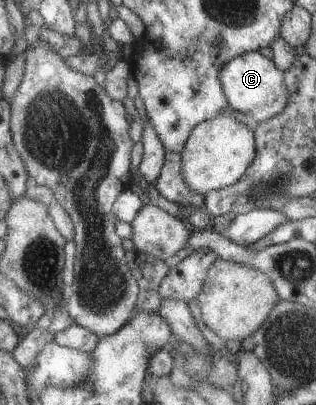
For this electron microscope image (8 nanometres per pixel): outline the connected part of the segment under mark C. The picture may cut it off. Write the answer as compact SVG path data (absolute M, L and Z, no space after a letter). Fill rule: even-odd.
M258 51L244 52L229 59L219 71L218 77L227 105L247 115L252 124L276 115L284 109L288 101L283 71L280 71L272 60L264 58Z

